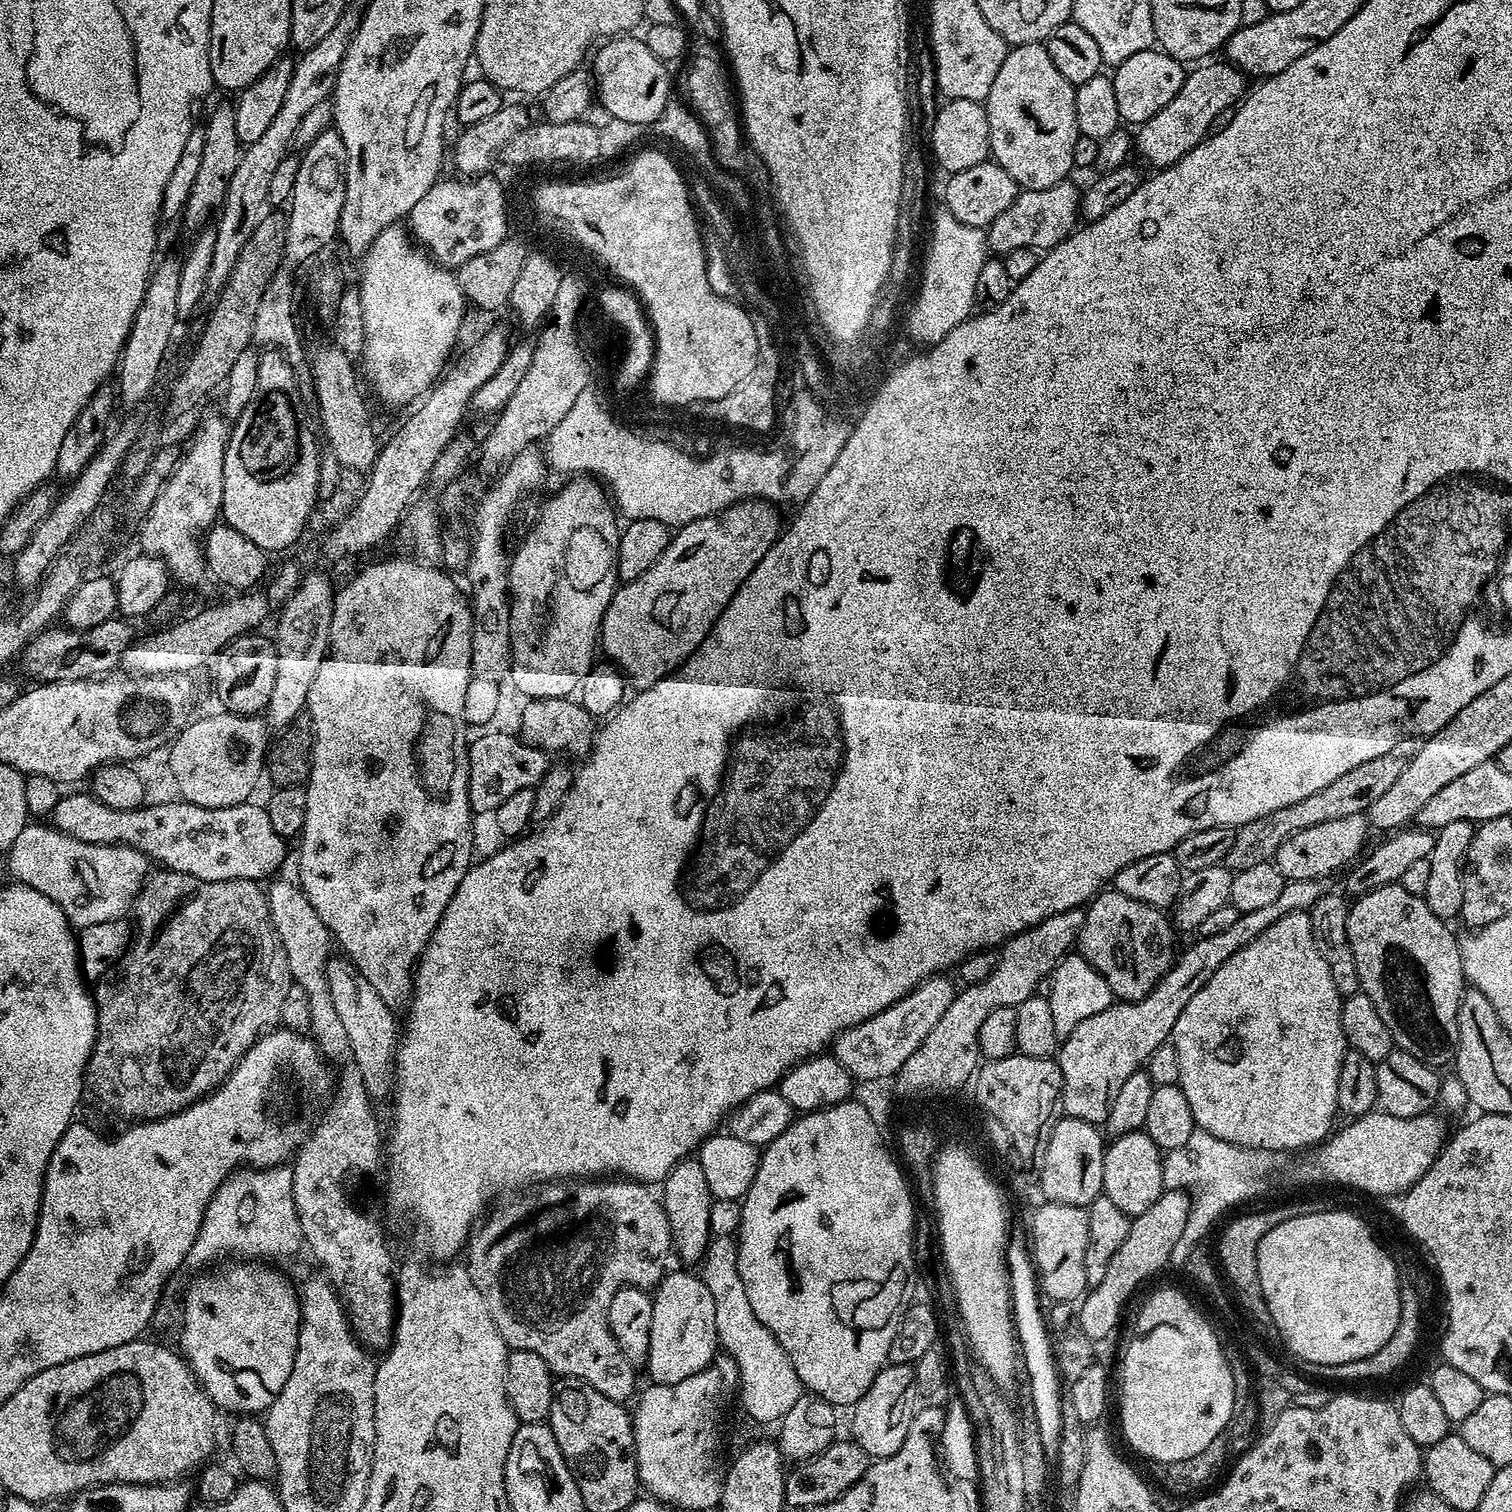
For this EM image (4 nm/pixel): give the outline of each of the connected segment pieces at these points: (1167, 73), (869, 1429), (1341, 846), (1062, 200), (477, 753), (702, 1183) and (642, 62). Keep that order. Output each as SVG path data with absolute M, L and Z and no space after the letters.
M1156 46L1142 50L1142 54L1134 54L1131 58L1126 58L1126 62L1115 65L1111 77L1121 121L1128 126L1139 126L1154 118L1154 114L1158 114L1162 106L1168 105L1178 90L1182 90L1185 75L1185 65L1172 56L1167 56Z
M888 1364L874 1378L870 1390L866 1390L860 1401L851 1405L851 1439L860 1444L862 1450L866 1450L869 1458L881 1460L895 1454L898 1446L906 1442L906 1433L910 1431L910 1422L914 1422L917 1407L915 1367L911 1364Z
M1362 812L1350 814L1350 818L1334 818L1318 822L1316 826L1306 826L1304 830L1298 830L1286 838L1282 846L1278 846L1274 857L1276 869L1284 875L1285 881L1329 877L1330 872L1344 867L1347 869L1365 851L1364 843L1368 840L1368 832L1370 833L1368 817Z
M1066 179L1054 186L1046 186L1046 190L1023 189L1010 210L1006 210L1006 214L998 214L998 218L994 218L986 230L989 249L996 254L1006 254L1019 248L1047 250L1055 248L1067 236L1073 235L1077 227L1076 220L1080 216L1082 192L1072 183L1071 179Z
M477 735L468 745L468 797L473 813L495 813L496 808L502 806L502 802L506 802L506 798L512 797L518 790L535 788L543 776L547 774L549 765L549 753L542 751L541 748L533 748L531 744L525 744L519 735Z
M699 1159L680 1160L670 1170L670 1174L662 1181L662 1203L666 1210L666 1218L672 1231L672 1247L675 1255L685 1260L685 1265L696 1266L704 1258L708 1241L712 1236L710 1230L710 1206L713 1196L710 1186L706 1186L706 1174L702 1171Z
M625 34L610 40L605 40L595 49L594 55L590 60L590 72L594 77L594 92L598 97L598 104L601 104L606 111L609 112L613 121L622 123L632 123L637 126L655 125L656 120L662 114L664 107L670 101L672 92L672 80L668 77L669 65L663 60L654 58L654 54L650 54L650 46L644 44L643 39L637 38L635 35Z

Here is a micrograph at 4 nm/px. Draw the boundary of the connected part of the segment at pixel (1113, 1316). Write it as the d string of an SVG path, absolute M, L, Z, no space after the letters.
M1166 1190L1158 1202L1146 1210L1146 1214L1131 1217L1132 1225L1126 1234L1126 1242L1122 1242L1122 1246L1118 1246L1118 1254L1110 1258L1110 1267L1102 1277L1102 1282L1091 1285L1090 1291L1079 1301L1079 1331L1085 1332L1093 1342L1100 1342L1115 1330L1124 1312L1124 1303L1135 1294L1136 1287L1170 1264L1172 1251L1176 1249L1178 1238L1182 1238L1190 1209L1192 1196L1187 1191Z

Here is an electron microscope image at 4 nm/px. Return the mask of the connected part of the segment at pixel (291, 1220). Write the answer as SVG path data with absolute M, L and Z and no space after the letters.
M283 1164L283 1165L276 1165L272 1168L266 1168L266 1169L240 1168L240 1169L237 1169L235 1172L233 1172L230 1176L228 1176L227 1179L224 1180L222 1186L220 1186L218 1188L218 1190L212 1195L210 1202L207 1204L207 1209L204 1212L202 1226L199 1227L198 1238L196 1238L194 1240L193 1246L188 1251L188 1256L185 1260L185 1263L190 1268L192 1266L194 1268L200 1268L201 1267L200 1269L203 1269L203 1268L209 1267L210 1265L213 1265L216 1262L214 1260L216 1260L218 1258L222 1258L224 1256L228 1256L228 1257L224 1257L222 1259L225 1259L225 1258L245 1258L248 1260L267 1260L270 1262L276 1262L276 1261L272 1261L272 1260L280 1260L282 1258L286 1258L288 1256L294 1255L299 1250L299 1248L303 1247L303 1244L304 1243L303 1243L303 1236L301 1234L301 1223L297 1221L297 1210L296 1210L296 1207L294 1206L293 1172L291 1170L291 1167L289 1165Z

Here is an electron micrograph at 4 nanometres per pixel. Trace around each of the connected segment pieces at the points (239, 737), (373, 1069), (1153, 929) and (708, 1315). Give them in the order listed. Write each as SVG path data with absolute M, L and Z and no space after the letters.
M217 710L213 716L197 715L176 735L167 756L179 786L179 797L207 809L224 809L249 801L266 770L270 729L260 716L239 716Z
M347 958L329 959L328 985L330 998L334 1002L334 1010L338 1010L338 1019L350 1038L352 1063L360 1067L364 1085L369 1097L379 1102L384 1095L394 1088L394 1073L396 1071L396 1046L398 1043L397 1013L382 998L378 998L378 990L362 978L360 971Z
M1104 890L1092 897L1090 903L1084 908L1084 921L1080 932L1076 935L1075 947L1086 962L1090 962L1106 978L1113 997L1117 1001L1141 1000L1156 988L1157 982L1172 968L1178 955L1176 936L1173 925L1163 911L1146 902L1138 902L1134 898L1126 898L1126 894L1115 890Z
M692 1270L669 1271L652 1292L654 1315L650 1322L650 1354L646 1371L653 1384L673 1384L694 1378L718 1355L718 1337L714 1326L714 1298L706 1282Z

